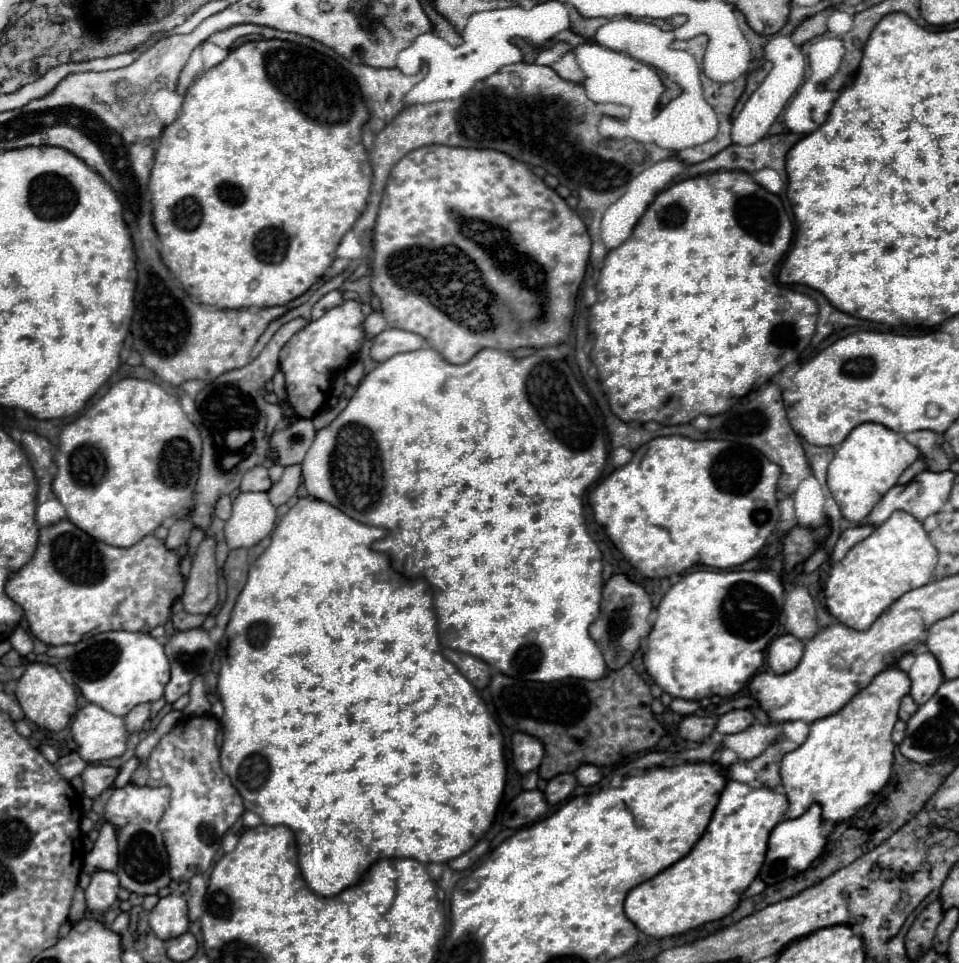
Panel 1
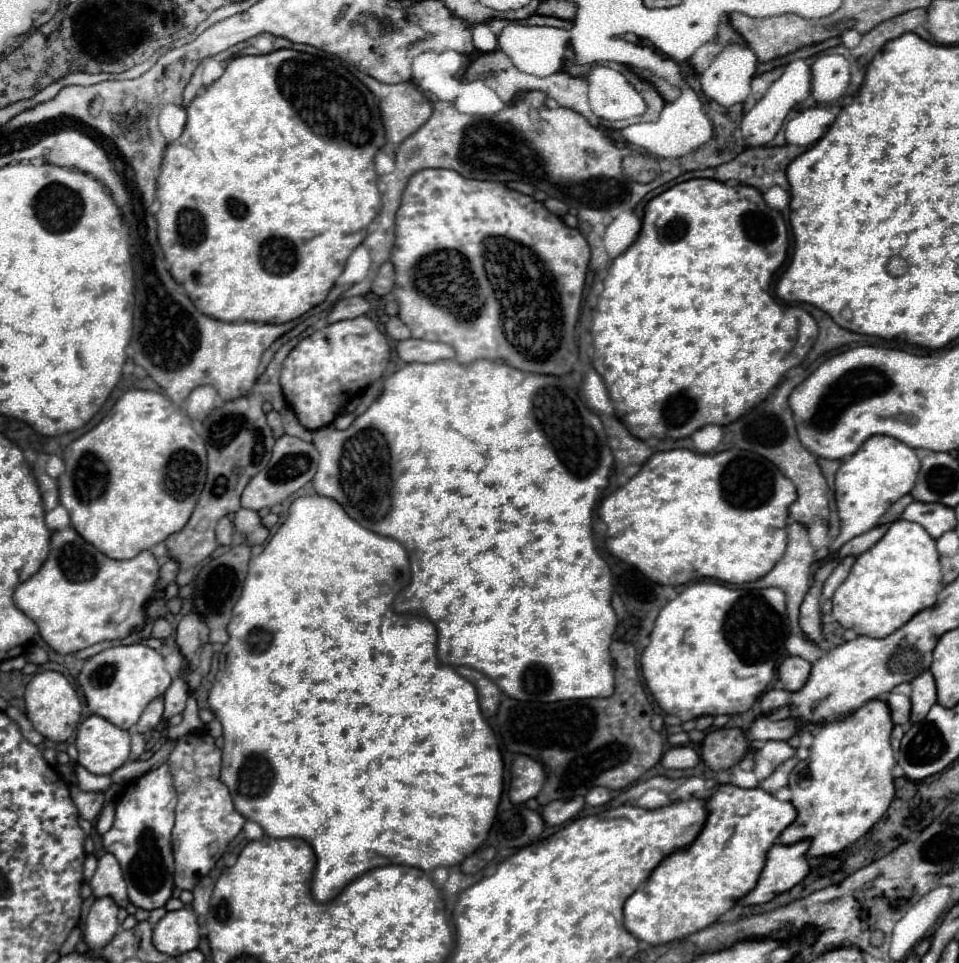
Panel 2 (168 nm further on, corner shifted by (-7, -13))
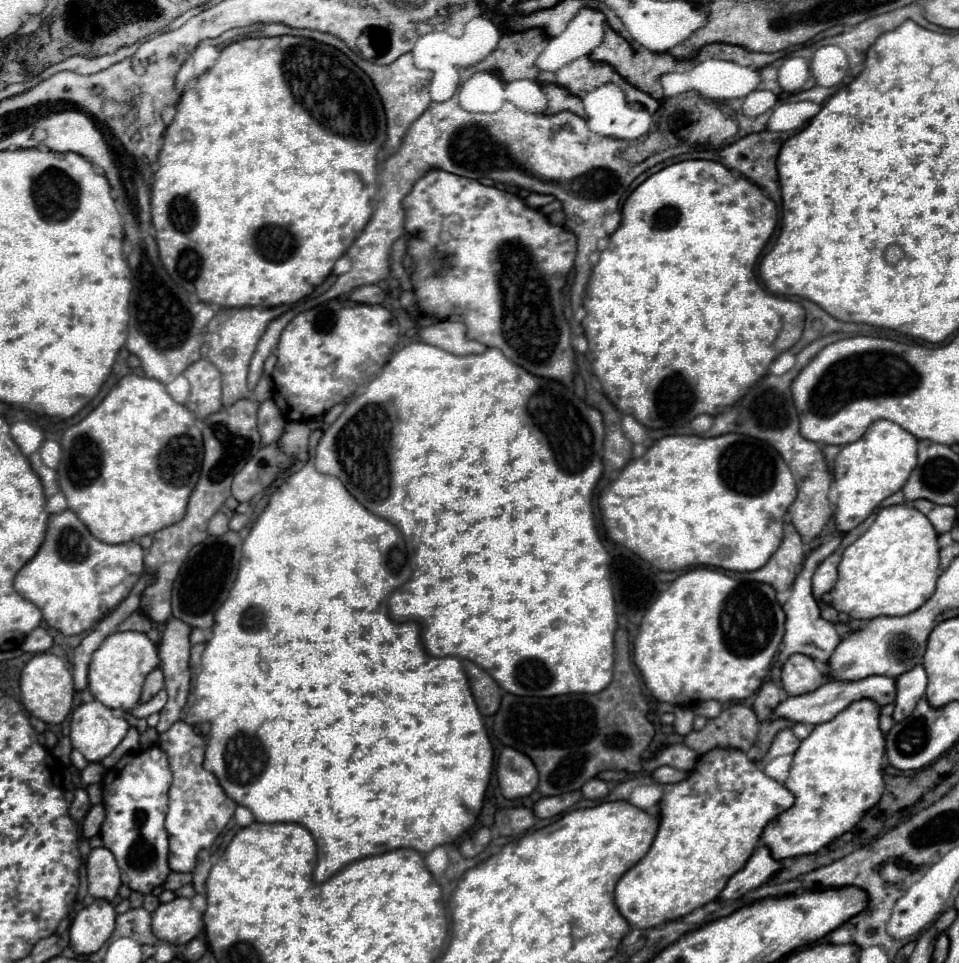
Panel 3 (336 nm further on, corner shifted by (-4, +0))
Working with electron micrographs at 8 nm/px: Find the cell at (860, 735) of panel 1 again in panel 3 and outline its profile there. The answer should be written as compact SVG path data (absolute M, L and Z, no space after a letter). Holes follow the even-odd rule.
M856 700L840 716L828 720L828 724L818 724L810 732L806 740L802 740L800 748L794 752L790 776L784 786L796 796L796 804L782 812L776 820L772 820L762 832L762 844L772 850L776 860L784 860L790 856L814 854L822 846L830 844L838 836L852 830L862 816L878 804L884 792L884 778L882 778L882 760L886 754L886 740L878 726L880 706L874 700Z

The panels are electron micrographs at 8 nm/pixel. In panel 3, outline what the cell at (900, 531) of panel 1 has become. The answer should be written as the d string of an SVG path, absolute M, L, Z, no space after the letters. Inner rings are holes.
M912 504L882 508L874 524L844 550L838 580L830 590L832 606L858 620L904 616L920 608L934 594L940 574L936 536L930 520Z

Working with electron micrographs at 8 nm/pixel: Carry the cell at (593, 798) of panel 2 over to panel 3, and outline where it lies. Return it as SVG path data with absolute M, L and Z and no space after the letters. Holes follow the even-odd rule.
M592 778L582 786L582 794L584 794L584 798L590 798L590 800L602 798L608 794L608 784L600 778Z

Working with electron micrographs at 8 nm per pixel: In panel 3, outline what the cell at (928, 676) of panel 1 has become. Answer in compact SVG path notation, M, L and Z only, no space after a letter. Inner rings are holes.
M922 664L914 666L912 670L904 672L898 678L898 682L896 682L896 712L894 712L896 722L908 718L914 712L918 700L926 692L926 684L928 684L928 678L926 678L926 670Z

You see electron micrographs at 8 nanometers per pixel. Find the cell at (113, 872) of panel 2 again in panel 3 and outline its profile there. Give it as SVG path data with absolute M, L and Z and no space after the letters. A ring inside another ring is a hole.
M92 848L88 860L88 900L114 900L122 886L120 868L108 848Z

